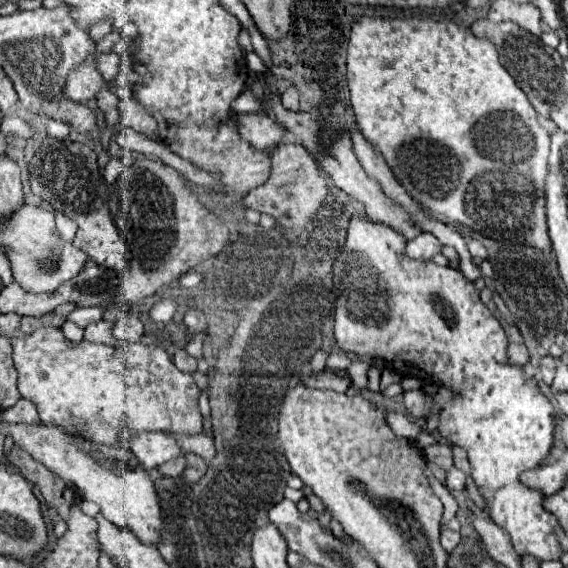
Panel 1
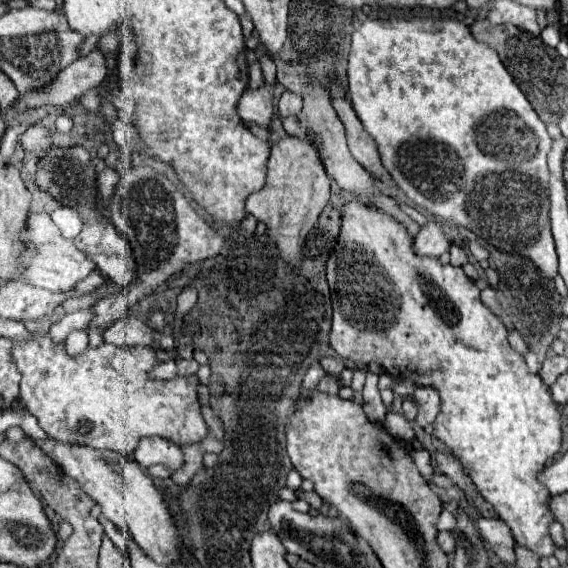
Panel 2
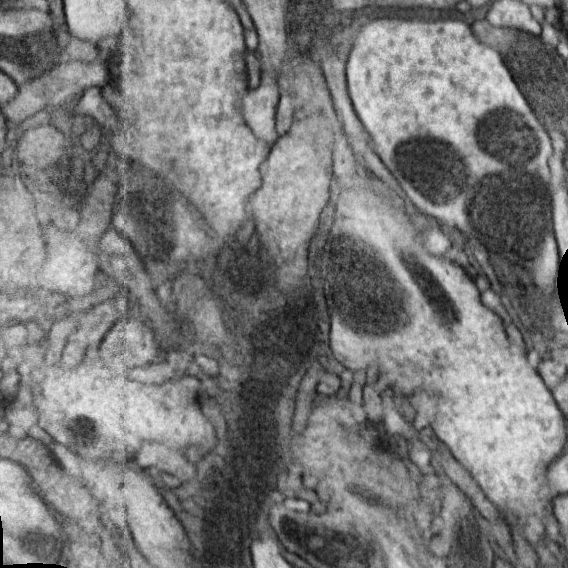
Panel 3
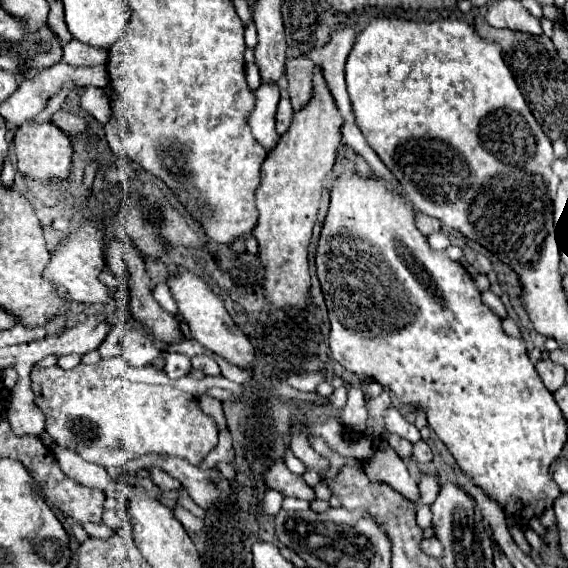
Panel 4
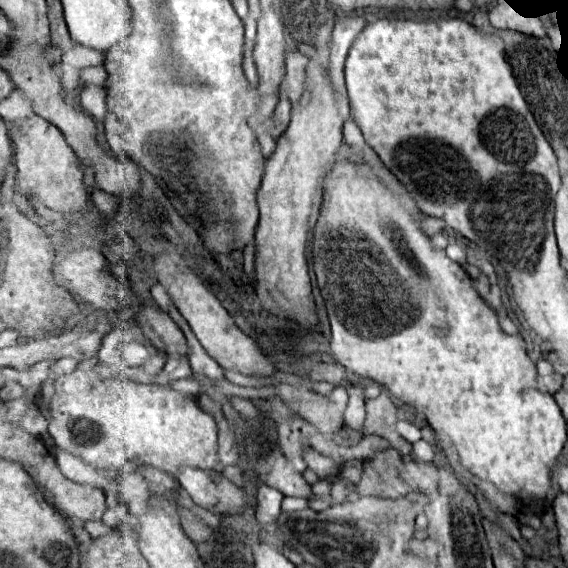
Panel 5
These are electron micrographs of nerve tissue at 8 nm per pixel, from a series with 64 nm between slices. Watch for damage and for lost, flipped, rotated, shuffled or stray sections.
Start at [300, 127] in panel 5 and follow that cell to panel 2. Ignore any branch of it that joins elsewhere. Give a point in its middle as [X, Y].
[297, 188]

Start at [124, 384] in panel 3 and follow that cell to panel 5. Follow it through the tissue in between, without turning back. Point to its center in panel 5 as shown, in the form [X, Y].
[104, 422]

